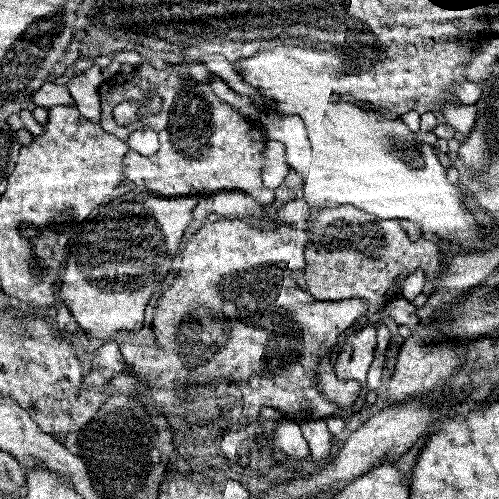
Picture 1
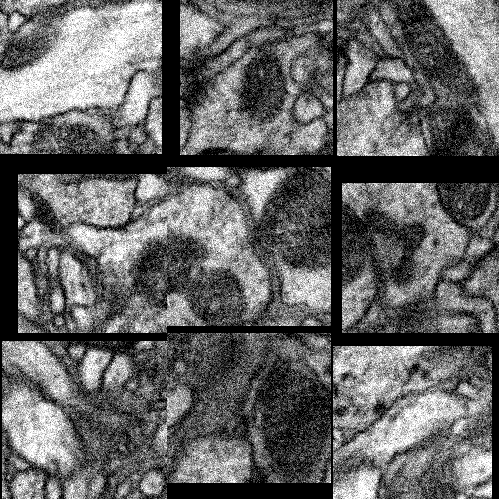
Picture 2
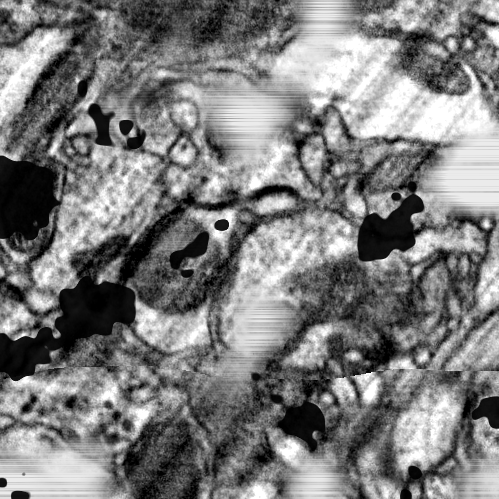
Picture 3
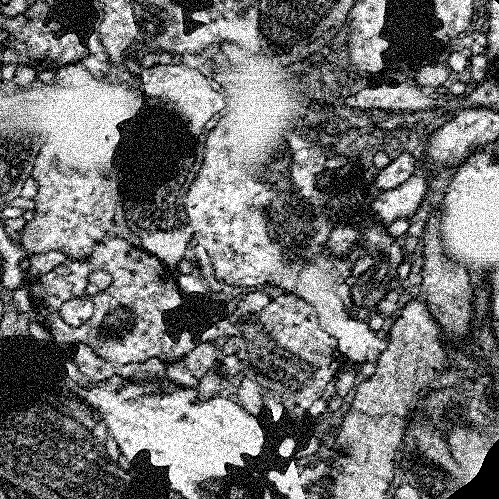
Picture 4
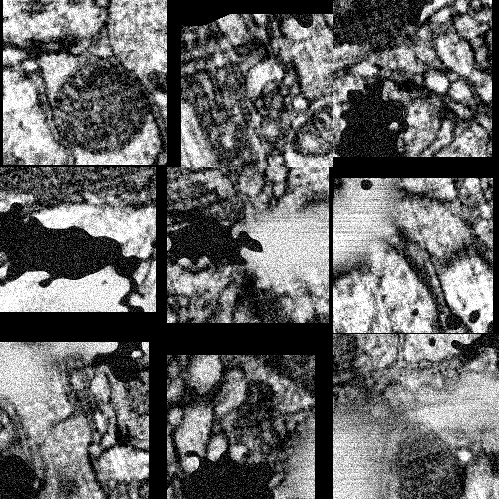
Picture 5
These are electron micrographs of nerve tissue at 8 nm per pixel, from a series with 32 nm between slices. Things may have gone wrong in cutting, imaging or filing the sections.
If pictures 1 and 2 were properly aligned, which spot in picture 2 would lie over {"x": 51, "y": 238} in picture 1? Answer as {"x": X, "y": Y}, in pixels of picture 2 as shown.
{"x": 388, "y": 239}

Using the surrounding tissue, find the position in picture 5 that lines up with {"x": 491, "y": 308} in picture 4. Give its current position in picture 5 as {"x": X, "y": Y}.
{"x": 399, "y": 251}

